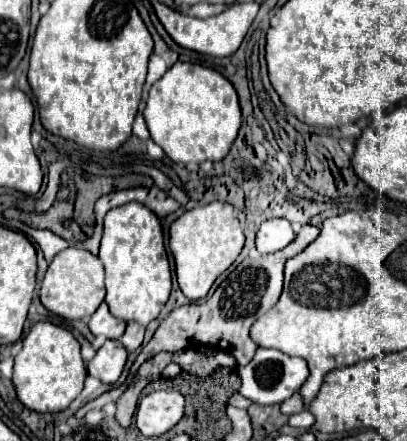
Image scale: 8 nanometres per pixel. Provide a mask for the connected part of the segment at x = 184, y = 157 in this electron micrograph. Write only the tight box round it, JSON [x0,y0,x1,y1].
[144,63,242,163]

